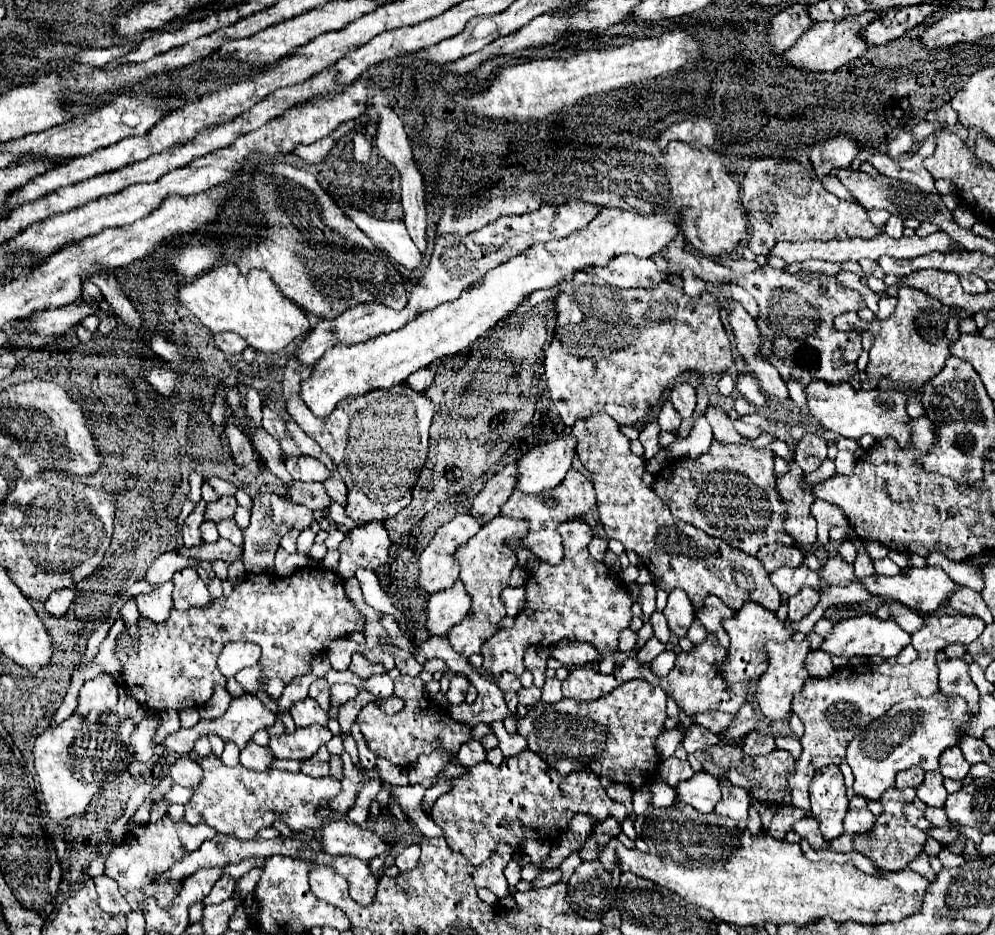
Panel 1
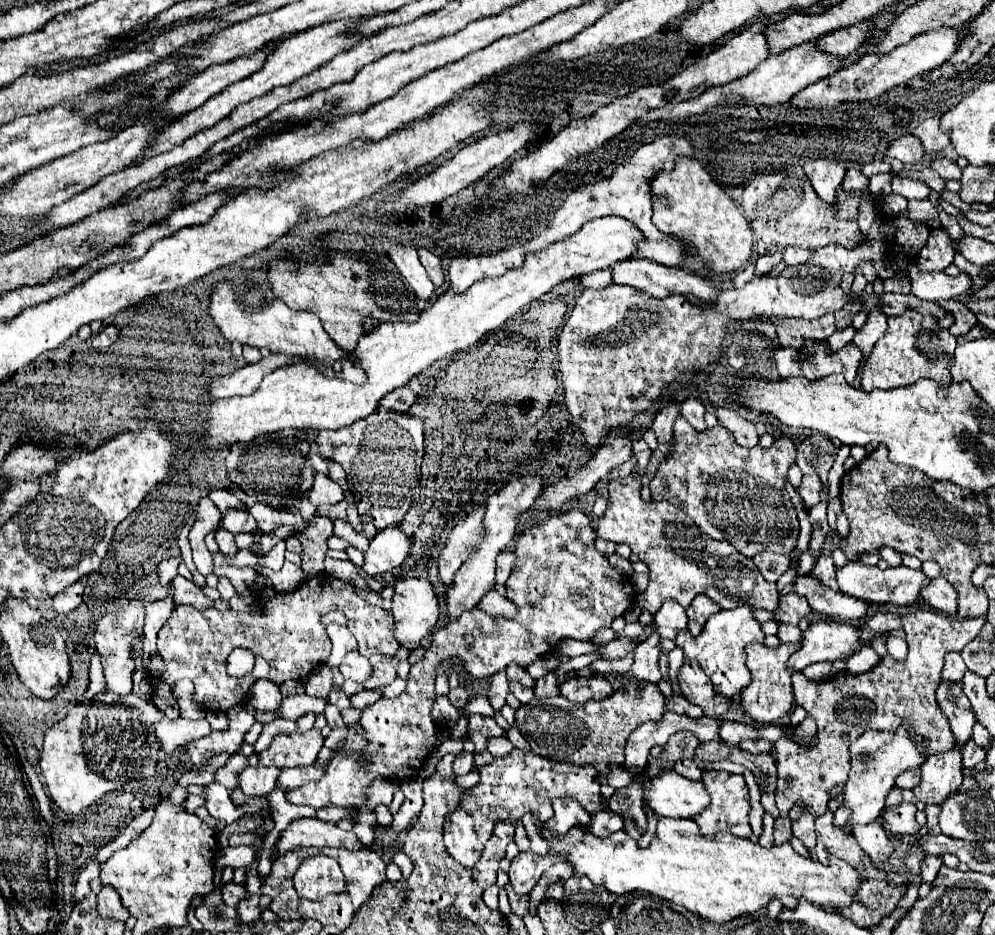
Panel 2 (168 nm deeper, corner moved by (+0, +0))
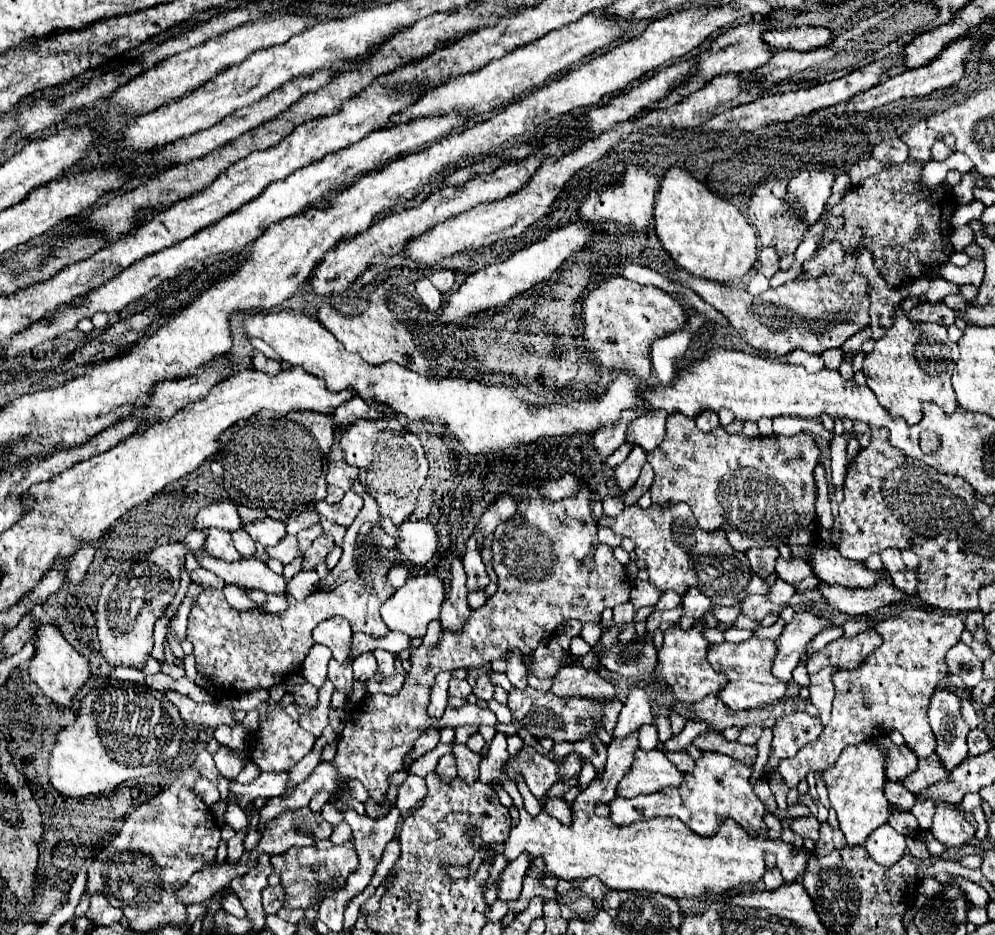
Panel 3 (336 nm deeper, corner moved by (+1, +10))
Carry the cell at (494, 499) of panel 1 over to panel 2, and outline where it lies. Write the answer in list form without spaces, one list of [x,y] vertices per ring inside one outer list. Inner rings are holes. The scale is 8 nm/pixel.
[[[485,504],[475,506],[473,512],[451,530],[447,546],[439,558],[439,576],[445,586],[453,586],[455,572],[467,560],[467,554],[475,550],[475,542],[479,542],[479,534],[483,534],[483,510]]]

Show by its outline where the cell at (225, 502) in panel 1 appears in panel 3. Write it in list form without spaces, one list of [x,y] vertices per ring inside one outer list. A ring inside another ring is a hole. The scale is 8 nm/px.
[[[264,518],[258,522],[244,522],[242,528],[262,546],[276,546],[278,540],[282,540],[286,536],[284,522],[274,520],[274,518]]]

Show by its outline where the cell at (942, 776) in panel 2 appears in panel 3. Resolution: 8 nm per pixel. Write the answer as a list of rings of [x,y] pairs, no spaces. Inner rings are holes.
[[[934,752],[928,758],[922,758],[918,762],[918,770],[904,780],[904,786],[912,790],[914,794],[918,794],[922,792],[922,788],[928,788],[930,784],[946,780],[946,776],[950,776],[950,770],[942,768],[942,762],[938,760],[938,754]]]

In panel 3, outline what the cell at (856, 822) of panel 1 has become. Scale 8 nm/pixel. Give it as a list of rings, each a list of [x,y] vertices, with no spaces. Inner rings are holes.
[[[882,824],[866,838],[864,848],[878,864],[892,866],[902,858],[906,850],[906,838],[898,834],[890,824]]]

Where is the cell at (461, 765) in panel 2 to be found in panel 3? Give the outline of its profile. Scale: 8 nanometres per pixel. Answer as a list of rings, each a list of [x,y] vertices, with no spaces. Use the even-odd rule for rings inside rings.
[[[446,754],[446,756],[442,756],[440,758],[440,762],[438,762],[438,774],[442,776],[442,780],[452,780],[454,778],[454,774],[456,774],[456,758],[454,758],[454,754]]]

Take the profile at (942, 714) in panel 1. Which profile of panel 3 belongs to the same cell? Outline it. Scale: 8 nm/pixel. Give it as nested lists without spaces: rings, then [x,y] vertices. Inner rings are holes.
[[[862,742],[846,748],[836,760],[836,766],[822,774],[828,788],[830,804],[838,814],[840,830],[844,832],[848,844],[864,844],[868,834],[884,824],[890,816],[892,806],[884,798],[886,760],[888,752],[884,748],[880,748],[876,742]]]

